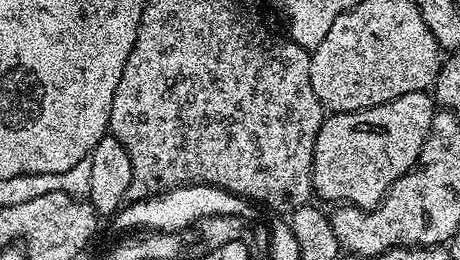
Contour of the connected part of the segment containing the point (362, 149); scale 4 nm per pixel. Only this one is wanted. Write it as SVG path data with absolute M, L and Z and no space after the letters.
M423 91L402 94L390 102L366 110L325 115L314 146L313 193L324 200L333 200L333 205L336 206L351 206L365 210L376 208L384 201L394 182L398 182L398 178L402 178L419 164L422 146L430 134L432 119L437 111L433 97L427 91Z

